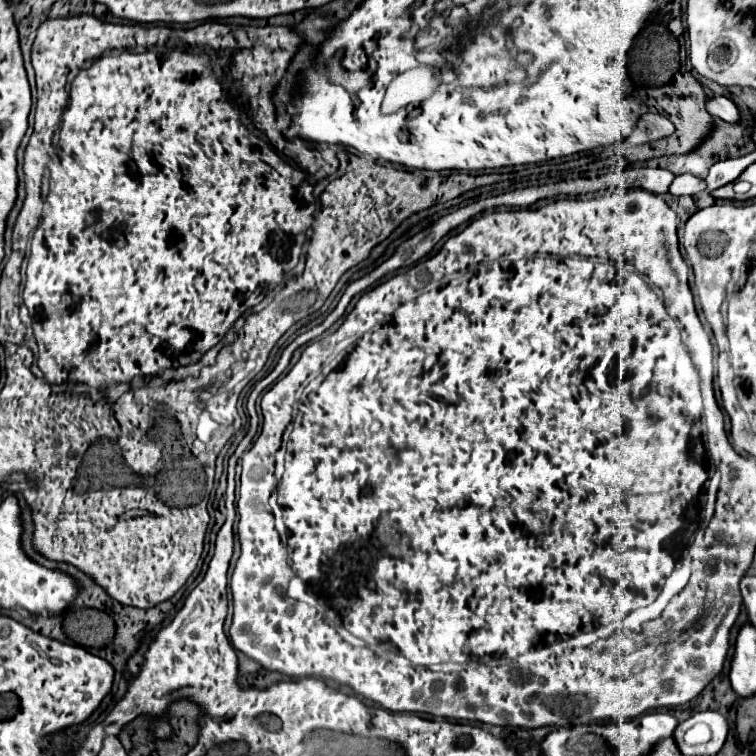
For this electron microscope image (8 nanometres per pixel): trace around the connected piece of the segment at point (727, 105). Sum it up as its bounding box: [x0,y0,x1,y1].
[708,96,740,124]

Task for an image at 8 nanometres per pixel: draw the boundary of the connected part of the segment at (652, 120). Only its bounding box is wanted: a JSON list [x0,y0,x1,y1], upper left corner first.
[628,114,674,146]

